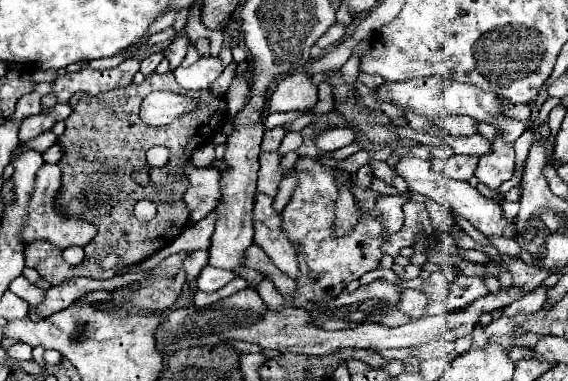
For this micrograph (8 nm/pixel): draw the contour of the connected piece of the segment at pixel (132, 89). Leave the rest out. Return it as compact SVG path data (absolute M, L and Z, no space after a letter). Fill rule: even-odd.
M172 72L168 74L150 74L142 84L130 84L126 88L114 88L110 92L90 96L90 94L74 94L70 98L72 114L66 118L66 132L58 138L62 146L62 160L58 168L62 170L62 190L58 190L58 206L66 210L66 214L74 214L74 218L86 218L86 222L94 222L98 226L98 234L84 246L84 260L78 266L66 264L62 258L62 250L58 250L52 242L28 242L26 244L26 266L40 272L40 276L54 284L60 284L74 276L90 276L90 278L112 278L116 270L98 268L98 260L104 254L118 254L122 264L138 264L140 260L152 256L154 252L168 246L188 224L190 210L182 202L182 194L186 192L186 166L192 164L192 154L198 146L206 144L222 126L224 116L228 114L224 94L218 94L210 88L188 92L184 90ZM154 90L168 90L174 94L190 94L200 98L200 108L196 112L184 114L180 120L166 126L148 126L140 120L140 104ZM152 146L166 146L170 150L170 160L166 170L174 170L182 176L180 182L174 184L174 204L162 204L156 198L158 176L162 178L164 170L148 166L146 152ZM148 166L150 184L140 186L134 182L132 174L140 168ZM154 194L154 200L150 200ZM130 196L130 202L128 198ZM150 200L156 204L156 218L150 222L142 222L134 216L136 202Z

